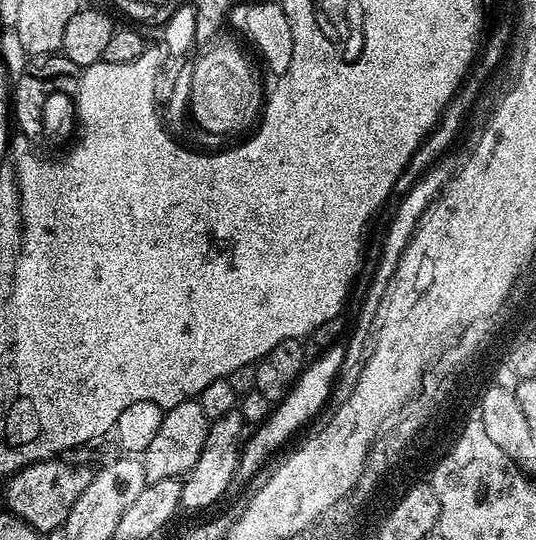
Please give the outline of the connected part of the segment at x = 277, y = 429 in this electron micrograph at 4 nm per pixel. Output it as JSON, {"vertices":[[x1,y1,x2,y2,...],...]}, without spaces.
{"vertices":[[334,345,327,348,319,358,308,362,307,366,303,368,299,380,291,386,290,391,277,403,268,419,252,430,255,432,252,433,251,440,248,441,247,439,242,444,238,463,238,474,240,476,251,477,255,475,279,451,284,443,288,442,296,433,303,431,323,411,332,392,332,386,340,373,343,355,344,348]]}

